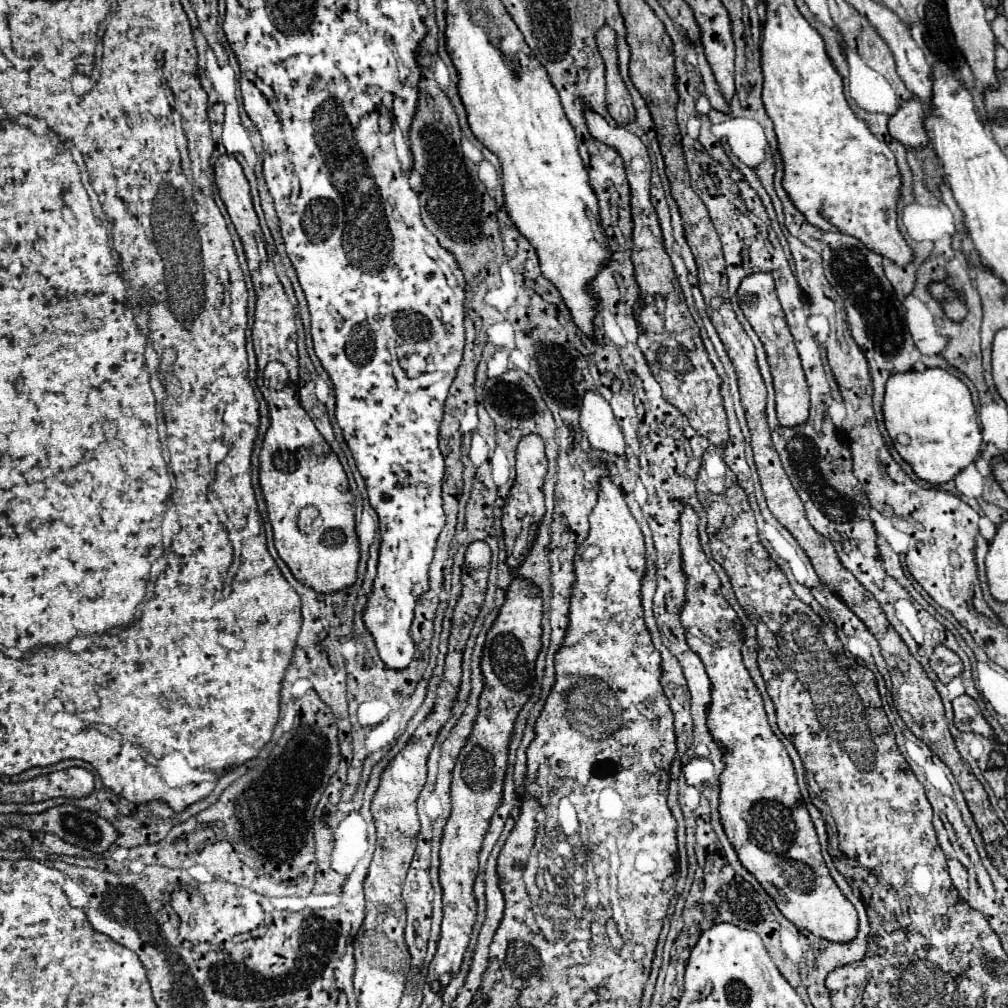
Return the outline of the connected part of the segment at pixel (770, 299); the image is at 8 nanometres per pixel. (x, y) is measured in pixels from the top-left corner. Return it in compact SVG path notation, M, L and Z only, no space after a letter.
M752 273L748 279L742 279L738 287L738 303L746 319L750 321L752 329L760 337L766 349L766 359L770 365L770 373L774 379L774 389L776 389L776 415L780 425L784 427L794 427L802 421L808 419L808 383L800 365L800 357L796 351L796 345L792 341L792 335L788 331L784 311L776 299L774 291L774 279L770 273Z

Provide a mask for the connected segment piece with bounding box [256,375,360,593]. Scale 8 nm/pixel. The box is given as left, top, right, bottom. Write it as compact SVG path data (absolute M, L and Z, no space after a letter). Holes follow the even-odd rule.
M258 375L256 383L270 413L270 427L260 451L260 487L268 505L276 551L292 575L306 587L318 593L342 591L356 581L360 557L358 535L354 531L354 495L348 487L348 477L336 453L300 407L296 387L288 385L280 391L268 389L262 375ZM306 505L314 505L320 511L322 523L312 533L298 529L298 513Z

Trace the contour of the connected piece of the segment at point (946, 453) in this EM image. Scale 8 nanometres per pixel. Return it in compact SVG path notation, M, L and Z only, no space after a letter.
M926 369L924 373L894 373L886 383L884 425L900 457L926 483L940 485L952 481L966 465L974 463L982 433L978 429L974 403L968 387L946 369Z

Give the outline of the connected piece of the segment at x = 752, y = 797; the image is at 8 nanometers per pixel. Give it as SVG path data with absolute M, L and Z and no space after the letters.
M684 507L680 527L682 571L686 575L686 601L680 621L686 629L688 647L696 651L708 671L712 701L706 711L706 725L724 751L720 823L726 827L740 863L758 879L788 921L832 943L848 943L858 933L856 909L842 895L820 855L820 843L796 785L792 761L782 741L772 733L760 691L742 663L742 623L720 595L720 579L700 547L698 517L692 507Z

